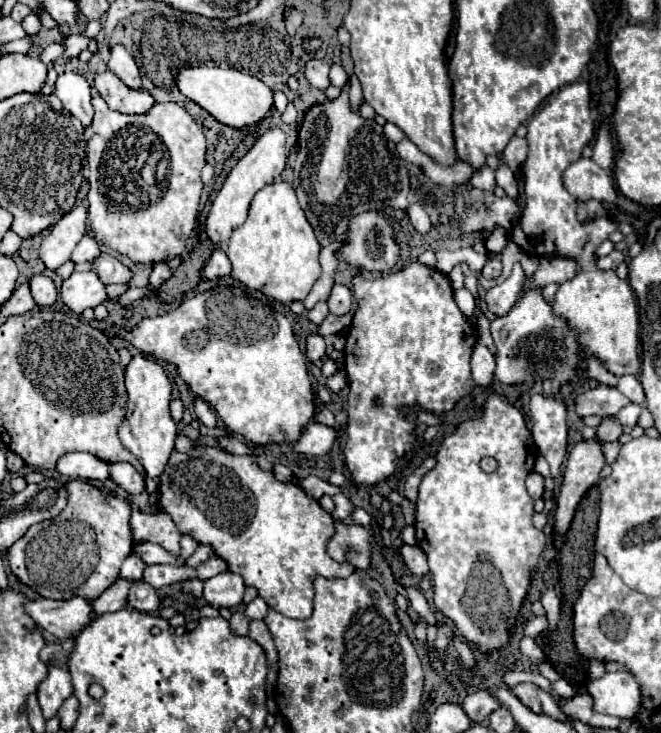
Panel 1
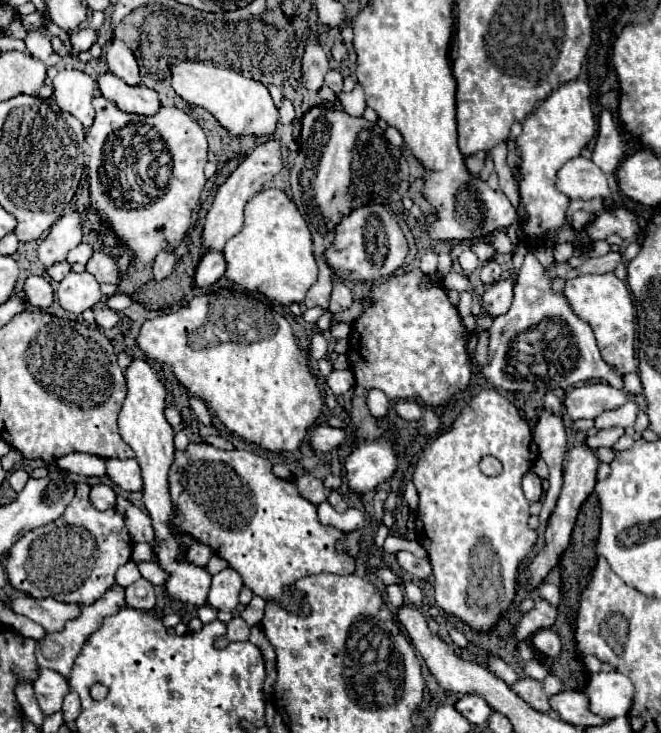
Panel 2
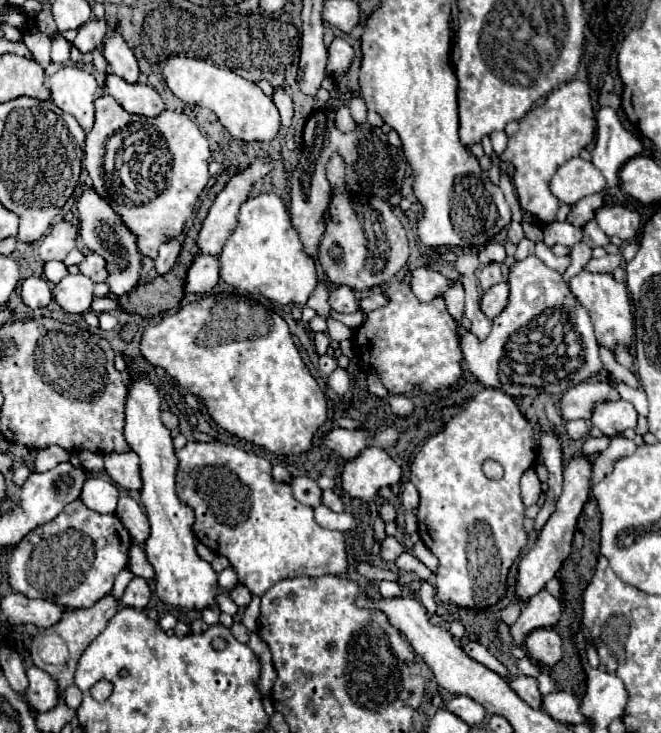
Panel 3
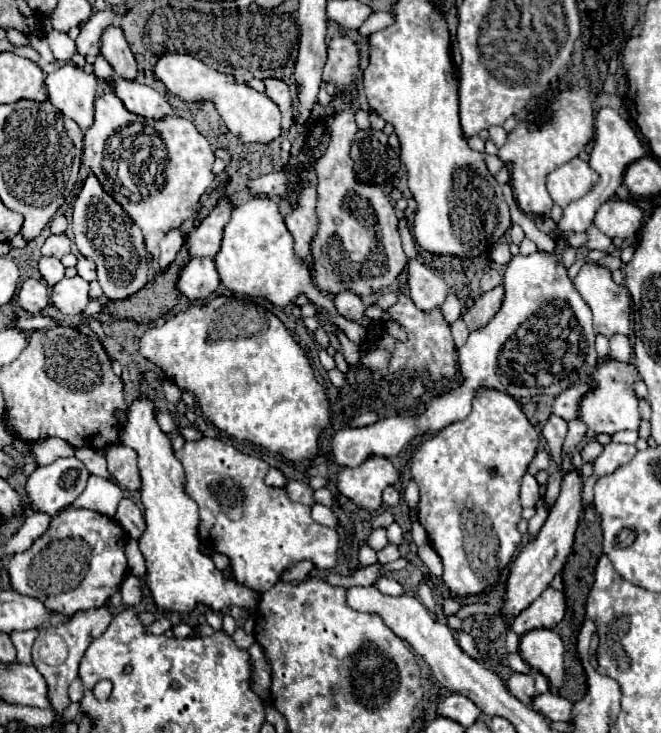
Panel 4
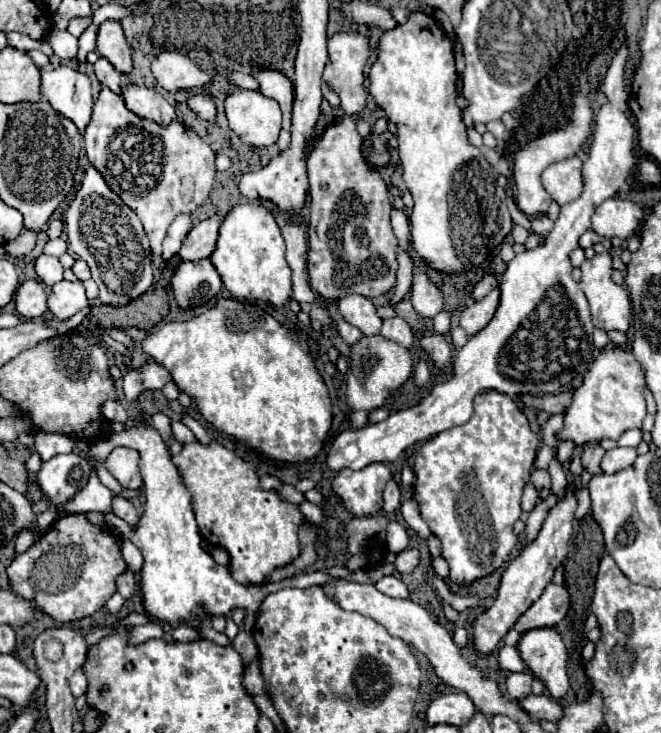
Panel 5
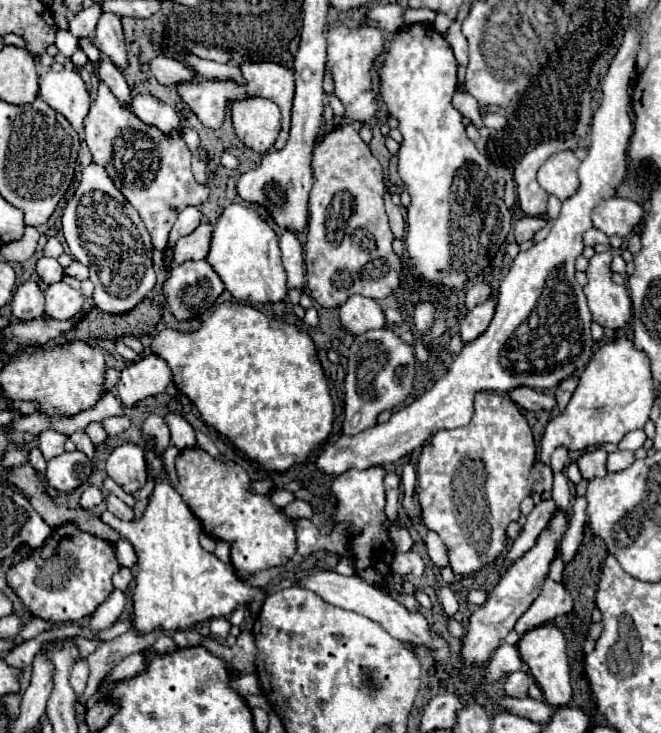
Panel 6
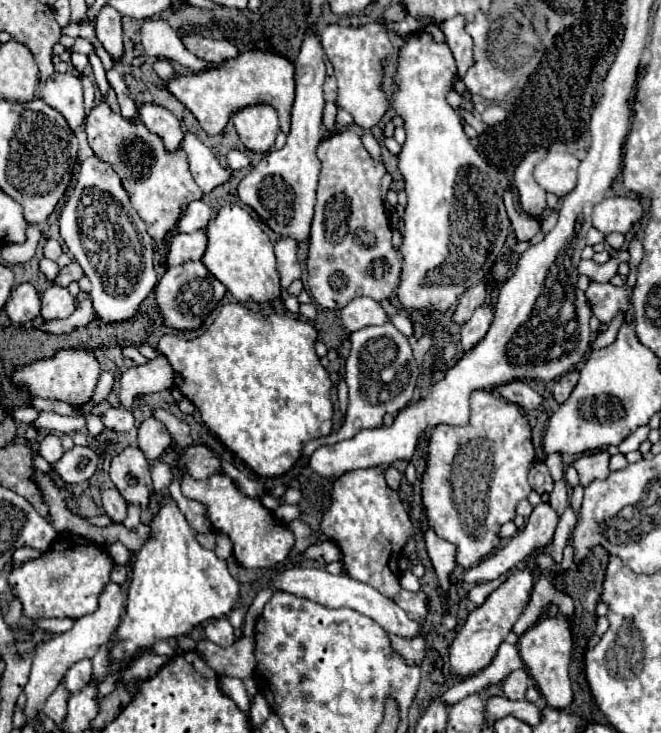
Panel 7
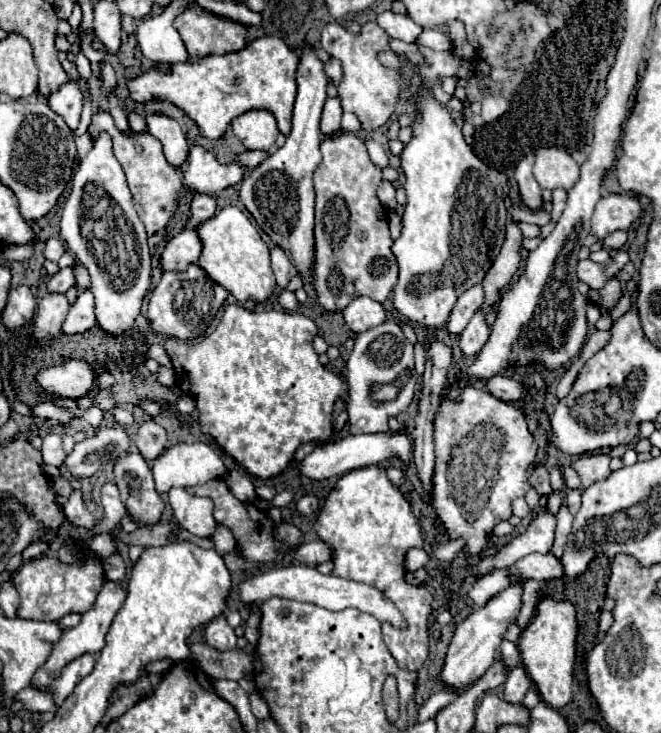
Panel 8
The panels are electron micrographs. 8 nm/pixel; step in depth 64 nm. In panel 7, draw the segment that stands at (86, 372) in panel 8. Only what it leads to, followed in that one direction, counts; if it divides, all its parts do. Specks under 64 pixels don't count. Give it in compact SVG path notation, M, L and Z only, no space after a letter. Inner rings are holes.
M84 348L58 350L52 358L18 366L12 374L12 382L16 386L24 386L30 396L40 396L48 400L64 400L72 404L74 408L80 408L92 398L98 378L100 378L100 362L92 350L84 350Z

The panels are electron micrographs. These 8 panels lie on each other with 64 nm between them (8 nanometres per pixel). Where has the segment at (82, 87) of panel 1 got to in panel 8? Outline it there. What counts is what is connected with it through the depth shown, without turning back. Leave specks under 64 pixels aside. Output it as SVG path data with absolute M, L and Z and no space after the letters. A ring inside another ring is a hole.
M74 80L64 82L58 90L50 92L46 96L46 100L48 100L48 106L54 112L58 112L72 130L78 128L80 114L82 114L82 90L80 90L78 82L74 82Z

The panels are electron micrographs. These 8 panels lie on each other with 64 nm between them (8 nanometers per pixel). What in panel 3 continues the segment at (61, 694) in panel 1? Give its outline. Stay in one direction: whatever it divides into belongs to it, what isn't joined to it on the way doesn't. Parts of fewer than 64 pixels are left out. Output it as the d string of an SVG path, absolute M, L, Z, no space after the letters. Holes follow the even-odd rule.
M34 664L26 668L28 680L30 680L30 692L26 692L26 698L38 712L48 712L58 706L60 702L60 686L58 682L44 670L36 668Z

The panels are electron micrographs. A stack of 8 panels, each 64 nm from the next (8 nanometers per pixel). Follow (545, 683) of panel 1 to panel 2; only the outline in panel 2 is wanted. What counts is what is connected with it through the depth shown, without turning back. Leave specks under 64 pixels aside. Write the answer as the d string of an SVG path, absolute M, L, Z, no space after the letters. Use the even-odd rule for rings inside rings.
M490 656L488 658L488 662L490 662L490 670L498 676L498 678L502 678L504 682L508 682L510 686L516 682L516 680L520 680L522 678L522 674L516 674L504 660L500 660L500 658L494 658L494 656Z

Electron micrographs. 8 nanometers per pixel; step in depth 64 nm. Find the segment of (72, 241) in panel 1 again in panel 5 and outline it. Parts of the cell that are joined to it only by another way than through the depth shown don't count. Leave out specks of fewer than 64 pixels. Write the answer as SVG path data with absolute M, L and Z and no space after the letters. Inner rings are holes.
M50 238L50 240L46 242L46 246L44 246L44 254L56 256L56 258L60 258L66 250L68 250L68 244L66 244L66 240L62 240L62 238Z

